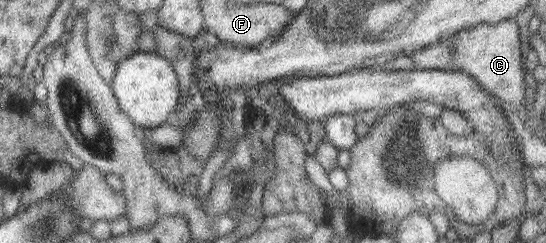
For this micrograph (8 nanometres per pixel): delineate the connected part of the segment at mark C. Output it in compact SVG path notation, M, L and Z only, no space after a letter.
M513 18L497 23L477 23L455 35L451 40L451 65L453 70L461 71L471 77L487 94L495 97L499 103L511 110L526 109L522 105L525 95L523 82L524 61L521 50L518 27Z

